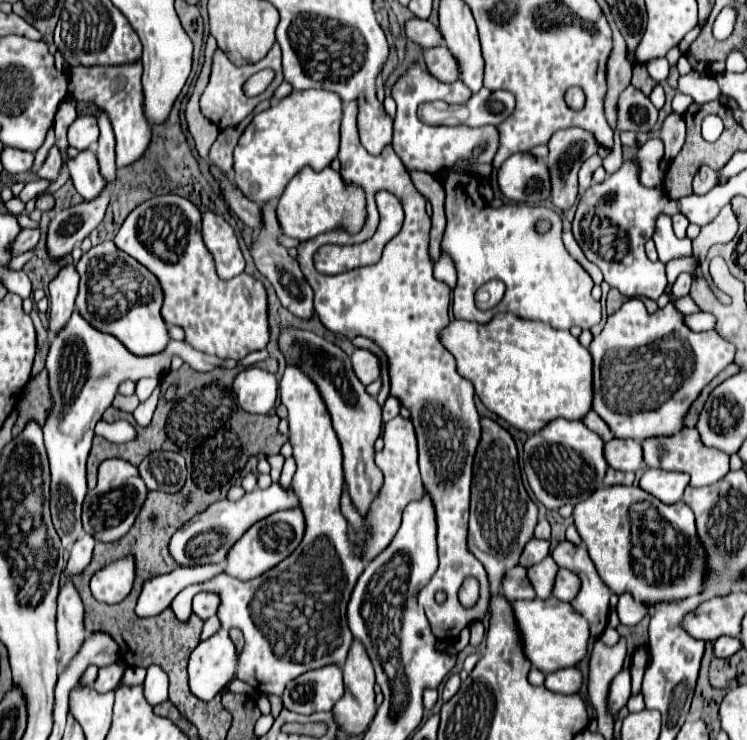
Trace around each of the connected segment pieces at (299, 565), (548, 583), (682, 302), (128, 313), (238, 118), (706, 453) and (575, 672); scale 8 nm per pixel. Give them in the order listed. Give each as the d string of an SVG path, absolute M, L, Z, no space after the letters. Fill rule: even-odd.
M287 365L283 379L281 379L281 403L289 411L289 433L291 433L291 447L293 457L297 461L297 473L291 481L291 489L299 499L301 511L305 515L305 535L299 543L299 547L281 563L277 563L273 569L265 571L263 575L239 581L235 577L229 577L225 573L215 575L213 579L197 585L189 585L184 588L172 601L171 608L180 621L187 621L192 614L192 599L199 591L211 591L219 595L221 603L217 609L217 617L221 621L219 631L209 637L207 641L199 643L187 665L189 673L189 691L201 699L211 701L229 681L239 679L249 683L259 693L275 693L281 695L285 685L299 677L301 673L309 669L319 669L325 665L343 665L347 659L347 651L353 643L353 635L347 625L347 603L351 597L351 591L363 571L363 561L355 555L355 545L349 539L349 523L343 517L339 509L341 499L341 487L343 487L343 467L341 467L341 445L339 439L331 427L331 417L327 413L327 407L315 387L315 383L295 365ZM239 627L245 637L245 645L241 653L235 649L229 629Z
M545 557L543 561L539 561L537 565L531 565L527 569L529 575L529 583L533 583L533 589L537 593L539 599L547 599L551 597L551 589L553 589L553 579L557 573L557 563L551 557Z
M669 295L669 301L673 303L673 305L677 305L677 309L683 313L683 315L689 315L689 313L697 313L699 309L697 309L697 305L693 303L693 299L687 295L687 297L681 297L681 299L675 299L673 295Z
M103 241L91 247L83 253L75 269L81 275L75 307L93 327L97 327L97 331L117 337L133 355L157 355L165 351L169 333L161 317L163 291L155 275L117 249L113 241Z
M277 43L271 47L271 51L267 53L267 57L263 57L261 61L257 61L255 65L245 65L245 67L235 67L235 65L217 49L217 53L215 53L215 57L213 57L211 79L209 79L209 85L207 85L207 89L205 89L203 97L201 97L201 111L203 111L203 115L205 115L209 121L213 121L213 123L215 123L217 127L221 127L221 129L227 127L227 125L237 125L237 123L241 123L241 121L255 109L255 105L257 105L259 101L271 99L273 91L281 85L281 81L283 81L283 73L281 73L281 49L279 49ZM265 67L269 67L269 69L275 71L275 79L273 79L271 87L267 87L267 89L265 89L261 95L257 95L257 97L247 97L247 95L243 93L243 83L245 83L253 73L257 73L257 71L261 71L261 69L265 69Z
M683 429L677 435L669 435L669 437L645 439L641 445L643 445L645 467L659 467L659 469L665 469L665 471L683 471L683 473L689 473L693 487L713 485L721 477L725 477L727 471L729 471L729 455L723 453L723 451L719 451L719 449L705 447L701 443L701 439L699 439L699 435L697 435L695 429Z
M565 667L565 669L561 669L561 671L547 673L543 685L545 685L549 691L569 695L569 693L577 693L577 691L579 691L581 681L583 681L583 677L581 677L579 669L575 669L575 667Z

